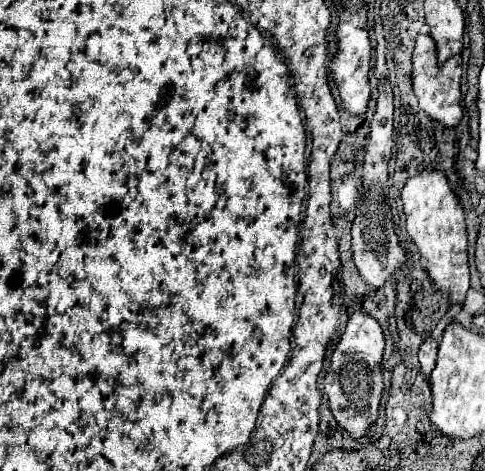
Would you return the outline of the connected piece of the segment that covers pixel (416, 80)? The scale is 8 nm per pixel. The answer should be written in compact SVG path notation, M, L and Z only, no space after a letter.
M422 33L416 39L416 47L412 53L412 89L418 99L418 107L434 121L446 125L446 127L456 127L462 119L462 107L460 107L461 79L463 75L463 64L461 54L448 59L440 69L436 65L436 51L434 51L432 37Z

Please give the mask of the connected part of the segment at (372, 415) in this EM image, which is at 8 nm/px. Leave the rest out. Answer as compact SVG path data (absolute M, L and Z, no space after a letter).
M352 311L340 341L332 351L330 371L324 375L324 393L328 395L328 405L338 425L354 439L364 437L378 415L382 397L382 349L384 335L378 321L364 311Z

